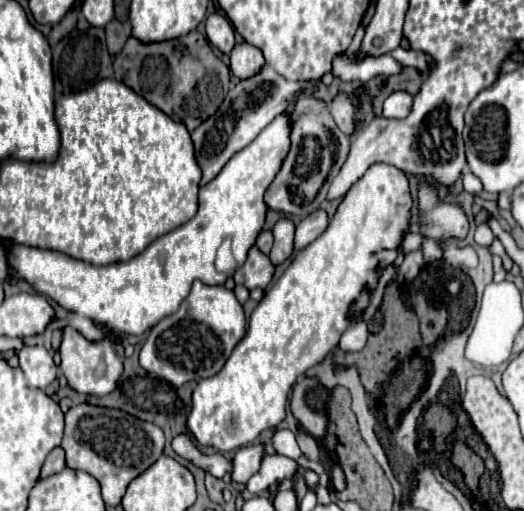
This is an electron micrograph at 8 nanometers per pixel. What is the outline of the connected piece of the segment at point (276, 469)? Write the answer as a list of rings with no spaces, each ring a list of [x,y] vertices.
[[[279,453],[273,455],[263,455],[263,463],[261,469],[247,481],[247,489],[251,493],[263,493],[267,491],[277,479],[285,477],[285,475],[293,475],[297,471],[297,463],[289,457],[283,457]]]

